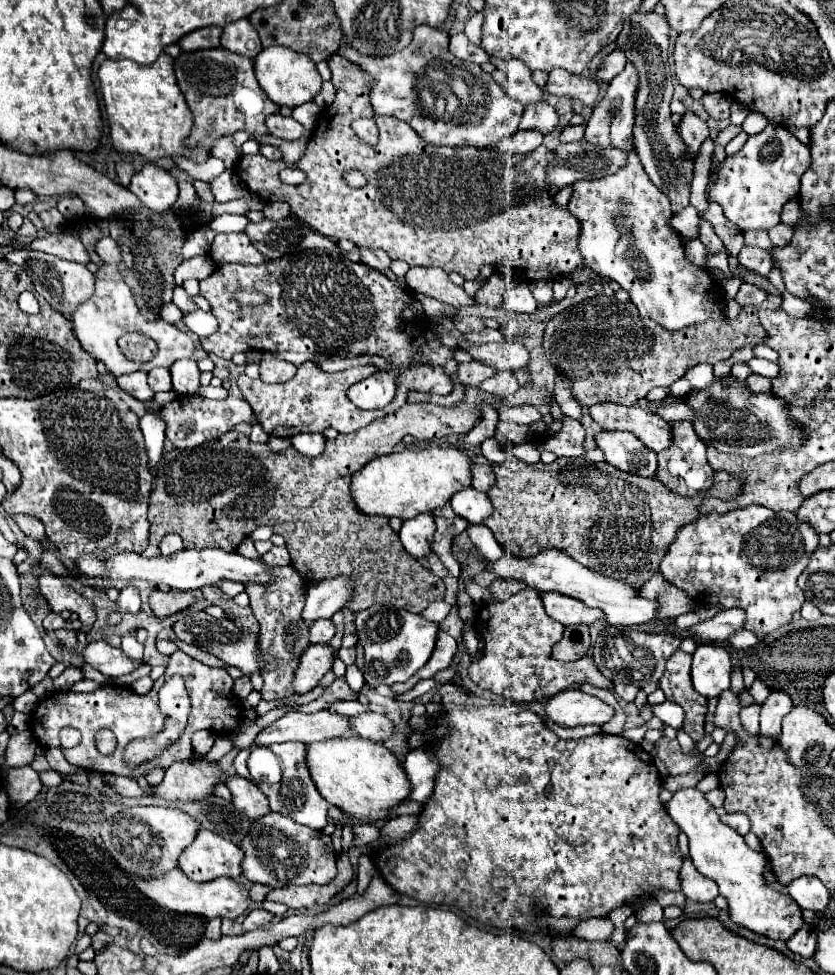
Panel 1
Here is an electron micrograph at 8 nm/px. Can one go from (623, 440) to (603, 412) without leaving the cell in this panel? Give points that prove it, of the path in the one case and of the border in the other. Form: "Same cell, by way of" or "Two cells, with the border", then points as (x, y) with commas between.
Two cells, with the border (602, 430), (630, 431), (648, 449), (655, 451), (657, 454)

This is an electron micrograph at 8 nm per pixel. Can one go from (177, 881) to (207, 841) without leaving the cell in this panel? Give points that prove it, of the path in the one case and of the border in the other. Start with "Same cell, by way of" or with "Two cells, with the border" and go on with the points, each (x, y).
Two cells, with the border (179, 868), (192, 881), (197, 881), (198, 883), (207, 883), (218, 879), (218, 877), (225, 876), (235, 880), (242, 879)

